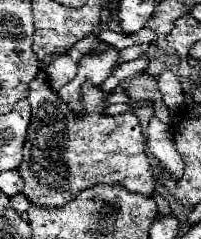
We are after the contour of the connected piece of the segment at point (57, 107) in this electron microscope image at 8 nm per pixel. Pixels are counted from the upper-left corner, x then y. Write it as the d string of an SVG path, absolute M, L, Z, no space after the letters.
M43 71L29 83L27 99L31 103L31 123L19 173L25 181L23 195L27 195L31 203L61 207L97 183L121 183L133 193L153 195L155 179L145 153L145 137L139 119L133 113L107 115L103 111L103 97L105 93L95 85L83 83L81 101L85 109L83 115L77 115L61 101Z

